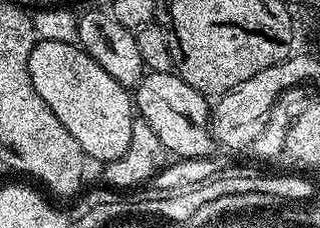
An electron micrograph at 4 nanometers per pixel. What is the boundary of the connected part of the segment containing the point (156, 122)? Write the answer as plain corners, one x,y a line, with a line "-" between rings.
146,71
135,89
135,112
155,130
159,142
177,158
209,158
215,147
211,131
211,116
205,112
206,97
199,90
187,86
176,71

